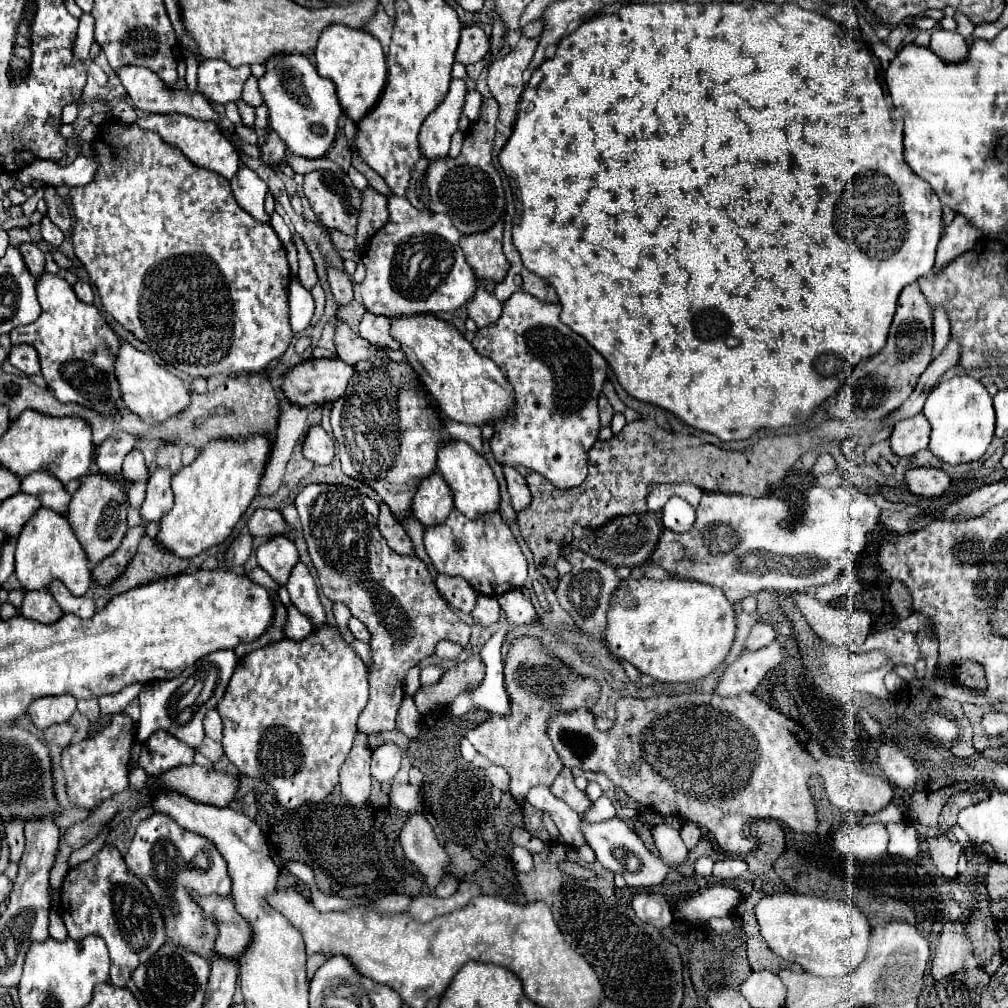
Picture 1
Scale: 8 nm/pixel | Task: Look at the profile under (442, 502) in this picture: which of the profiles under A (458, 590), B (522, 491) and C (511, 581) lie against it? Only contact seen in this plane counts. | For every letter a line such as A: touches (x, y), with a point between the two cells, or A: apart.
A: apart
B: apart
C: touches (441, 522)

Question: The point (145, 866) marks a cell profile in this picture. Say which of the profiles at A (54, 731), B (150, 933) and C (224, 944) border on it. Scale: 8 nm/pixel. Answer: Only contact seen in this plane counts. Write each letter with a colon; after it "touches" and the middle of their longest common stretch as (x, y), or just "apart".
A: apart
B: touches (150, 893)
C: touches (207, 917)

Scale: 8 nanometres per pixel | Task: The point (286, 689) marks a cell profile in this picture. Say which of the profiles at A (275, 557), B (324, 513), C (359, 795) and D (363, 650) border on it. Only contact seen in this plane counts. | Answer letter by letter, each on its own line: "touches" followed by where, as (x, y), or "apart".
A: apart
B: touches (366, 702)
C: touches (345, 759)
D: touches (358, 655)

